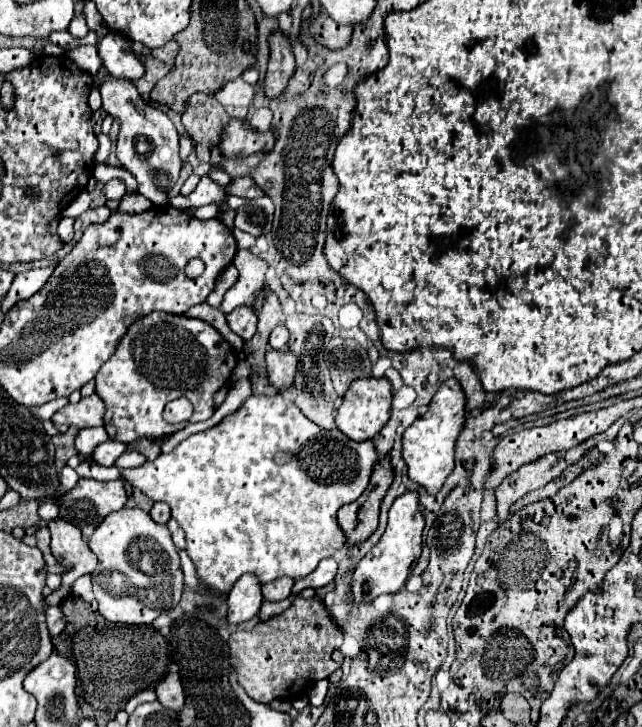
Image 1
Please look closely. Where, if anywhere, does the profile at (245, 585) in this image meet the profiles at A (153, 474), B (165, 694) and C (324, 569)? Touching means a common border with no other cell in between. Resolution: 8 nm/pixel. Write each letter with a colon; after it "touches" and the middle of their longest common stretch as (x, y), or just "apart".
A: touches (243, 575)
B: apart
C: apart

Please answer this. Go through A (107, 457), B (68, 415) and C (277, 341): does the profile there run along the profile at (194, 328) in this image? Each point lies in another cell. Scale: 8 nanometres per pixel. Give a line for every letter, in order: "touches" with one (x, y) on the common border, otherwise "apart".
A: touches (117, 441)
B: touches (104, 406)
C: apart

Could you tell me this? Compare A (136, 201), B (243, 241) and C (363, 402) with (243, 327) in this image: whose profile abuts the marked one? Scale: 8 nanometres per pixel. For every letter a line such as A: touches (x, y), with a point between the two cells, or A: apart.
A: apart
B: apart
C: apart

